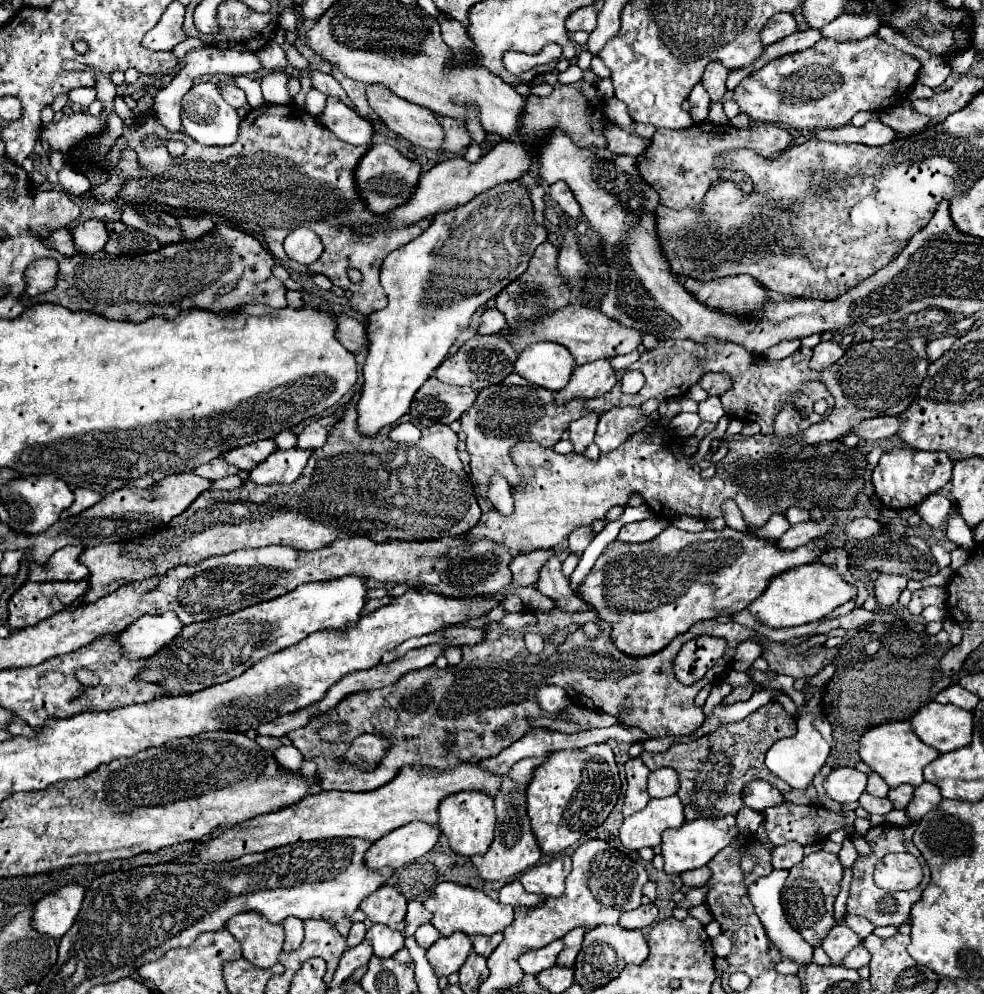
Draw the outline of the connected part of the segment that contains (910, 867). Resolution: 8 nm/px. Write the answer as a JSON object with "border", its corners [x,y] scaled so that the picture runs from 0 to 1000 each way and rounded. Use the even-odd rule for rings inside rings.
{"border":[[[904,859],[892,867],[892,891],[900,895],[925,895],[937,887],[935,867],[925,859]]]}

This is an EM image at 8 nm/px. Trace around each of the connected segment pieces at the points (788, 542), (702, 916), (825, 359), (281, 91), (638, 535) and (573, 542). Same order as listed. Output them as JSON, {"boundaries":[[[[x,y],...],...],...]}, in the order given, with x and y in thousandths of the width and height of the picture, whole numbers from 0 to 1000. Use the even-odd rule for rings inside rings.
{"boundaries":[[[[837,521],[833,527],[829,527],[825,523],[817,525],[817,527],[809,527],[791,543],[791,551],[793,553],[809,553],[809,551],[821,547],[823,543],[829,543],[829,541],[835,541],[837,537],[841,537],[846,527],[848,525],[843,521]]],[[[711,909],[711,911],[705,911],[705,913],[701,913],[701,915],[699,915],[699,920],[701,920],[701,922],[705,922],[707,926],[711,926],[713,930],[720,930],[720,928],[724,926],[724,922],[722,922],[722,915],[720,915],[720,911],[717,911],[717,909]]],[[[843,342],[843,344],[833,344],[829,350],[827,350],[827,358],[825,358],[825,364],[823,364],[823,370],[827,372],[837,372],[841,368],[846,368],[854,358],[858,356],[858,350]]],[[[268,70],[268,77],[264,80],[264,87],[271,105],[295,105],[293,74],[289,70],[278,70],[278,72]]],[[[671,521],[634,527],[630,531],[628,543],[632,543],[632,545],[659,545],[665,539],[669,539],[677,529],[679,529],[679,523],[671,523]]],[[[591,529],[585,531],[579,539],[577,539],[577,547],[579,547],[579,557],[587,557],[591,559],[591,555],[596,553],[596,549],[602,545],[602,531],[600,529]]]]}

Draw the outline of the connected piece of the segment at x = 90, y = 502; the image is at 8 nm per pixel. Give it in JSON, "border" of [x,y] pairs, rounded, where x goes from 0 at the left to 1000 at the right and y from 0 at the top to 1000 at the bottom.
{"border":[[[77,491],[77,493],[75,493],[75,499],[77,499],[75,507],[63,515],[63,521],[77,519],[77,517],[85,515],[87,511],[93,511],[96,507],[100,507],[100,503],[104,503],[104,499],[102,499],[102,497],[98,497],[98,495],[93,495],[93,493],[89,493],[89,491]]]}

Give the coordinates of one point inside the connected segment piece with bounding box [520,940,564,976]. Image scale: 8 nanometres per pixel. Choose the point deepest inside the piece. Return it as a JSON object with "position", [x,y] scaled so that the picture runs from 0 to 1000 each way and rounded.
{"position":[544,967]}

